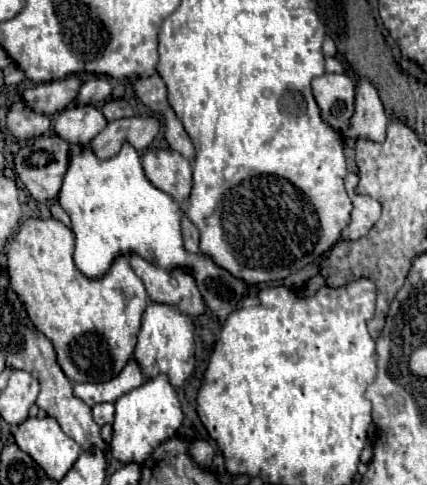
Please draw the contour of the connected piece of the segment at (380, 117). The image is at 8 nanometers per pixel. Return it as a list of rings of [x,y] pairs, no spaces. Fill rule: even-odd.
[[[360,80],[356,90],[354,114],[348,122],[350,138],[368,138],[372,142],[382,142],[386,136],[390,118],[384,112],[384,106],[378,98],[376,88],[368,80]]]

